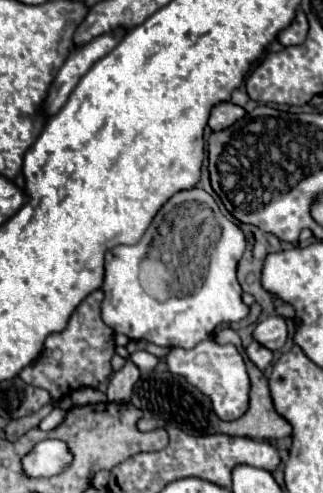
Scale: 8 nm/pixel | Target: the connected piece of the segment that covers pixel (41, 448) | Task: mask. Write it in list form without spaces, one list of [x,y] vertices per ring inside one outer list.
[[[43,439],[25,453],[21,461],[21,471],[27,477],[51,477],[55,471],[63,471],[71,465],[71,451],[65,441]]]

